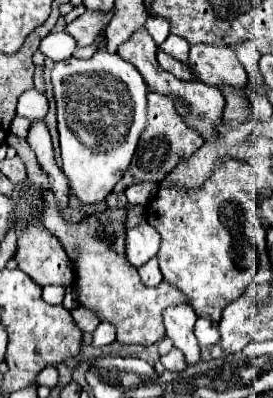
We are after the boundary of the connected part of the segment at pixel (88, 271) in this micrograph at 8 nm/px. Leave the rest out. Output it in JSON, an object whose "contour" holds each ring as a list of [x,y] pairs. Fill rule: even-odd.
{"contour":[[[44,195],[44,207],[38,207],[38,219],[48,227],[50,233],[54,233],[68,257],[74,261],[74,289],[78,291],[78,303],[98,315],[100,321],[108,321],[116,327],[116,341],[126,345],[152,345],[164,335],[164,325],[162,325],[162,309],[172,305],[172,303],[184,303],[184,295],[176,291],[172,285],[158,285],[158,287],[146,287],[138,275],[138,269],[132,267],[126,259],[126,215],[128,215],[130,205],[124,209],[106,209],[102,213],[94,213],[84,217],[82,221],[66,221],[62,215],[62,209],[58,209],[58,203],[54,195]]]}

